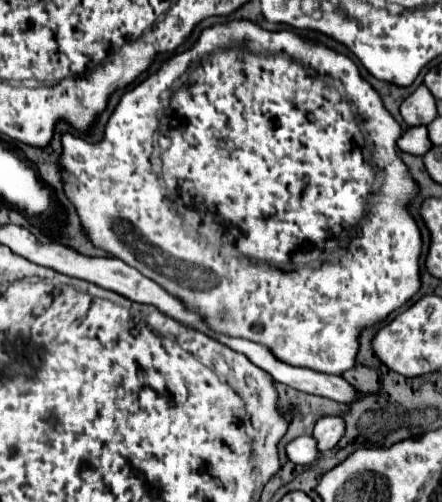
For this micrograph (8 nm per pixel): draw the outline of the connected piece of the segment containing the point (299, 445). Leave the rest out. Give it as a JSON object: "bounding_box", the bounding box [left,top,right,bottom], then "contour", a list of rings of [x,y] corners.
{"bounding_box":[285,435,319,465],"contour":[[[307,435],[295,437],[291,443],[287,443],[285,451],[287,451],[289,461],[295,465],[311,465],[319,457],[315,439],[307,437]]]}

